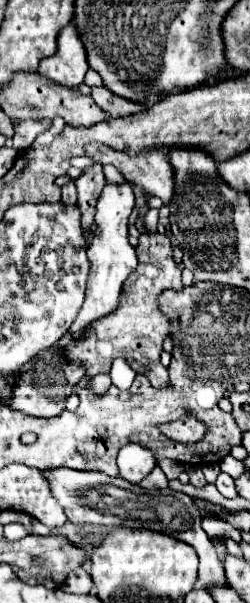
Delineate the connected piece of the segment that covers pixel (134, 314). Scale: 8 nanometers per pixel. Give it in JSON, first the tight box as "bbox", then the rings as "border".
{"bbox":[66,234,184,388],"border":[[[160,234],[140,236],[136,252],[138,252],[138,266],[122,286],[122,298],[116,312],[92,322],[90,328],[84,332],[84,336],[74,340],[72,348],[70,346],[66,348],[66,356],[72,362],[84,364],[88,376],[108,372],[112,360],[120,356],[132,366],[134,372],[146,374],[152,386],[162,388],[168,384],[168,372],[160,372],[160,352],[162,342],[170,336],[172,320],[168,320],[168,314],[160,310],[158,298],[164,290],[180,292],[184,288],[180,278],[182,272],[174,264],[174,254],[168,236]]]}

